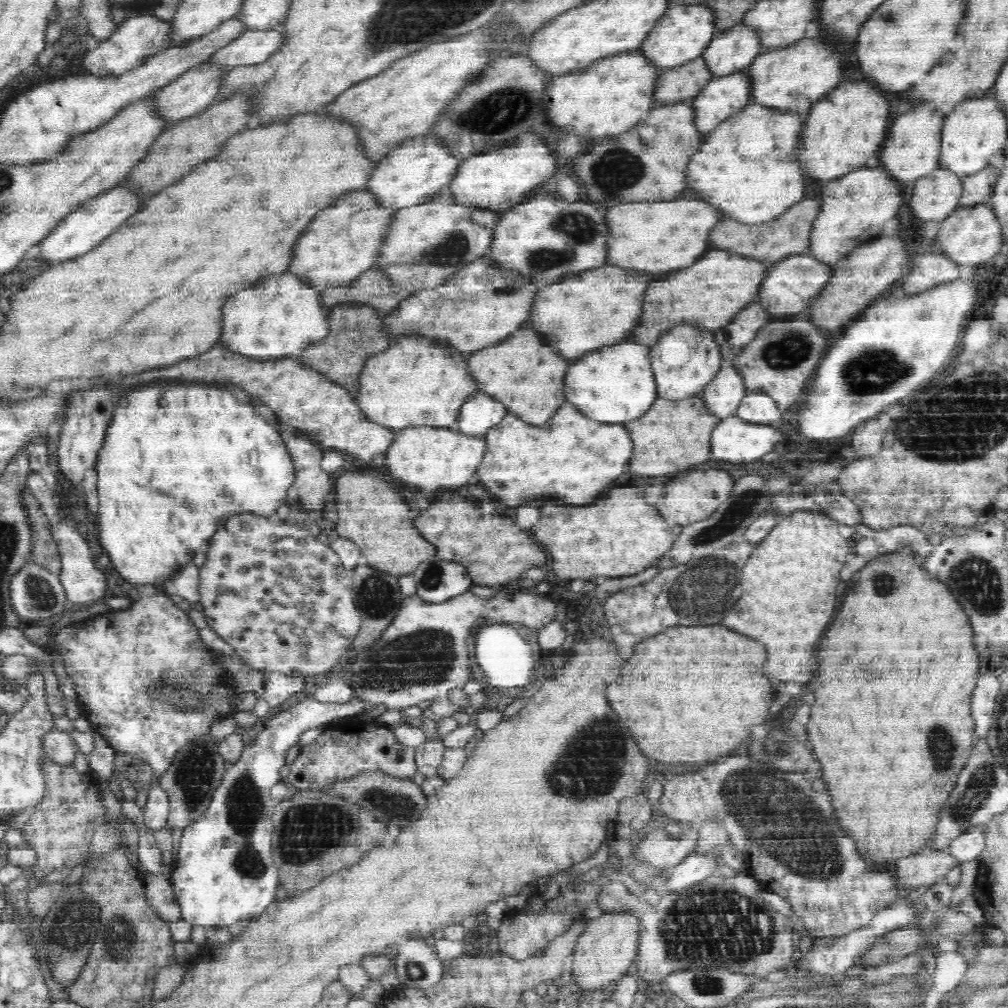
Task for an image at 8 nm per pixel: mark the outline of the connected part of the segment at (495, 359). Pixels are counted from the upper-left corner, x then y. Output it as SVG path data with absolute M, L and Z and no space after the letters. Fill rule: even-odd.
M531 330L512 332L508 334L508 338L504 338L504 342L494 344L490 348L480 348L472 352L468 358L468 370L476 382L478 392L490 394L500 404L504 404L510 414L536 426L550 420L550 416L564 402L562 396L562 374L566 374L564 364L566 360L556 356L556 352L550 346L546 346L546 343ZM526 356L530 358L528 362L532 364L530 372Z

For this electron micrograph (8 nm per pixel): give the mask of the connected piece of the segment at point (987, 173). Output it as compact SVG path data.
M988 165L973 175L961 177L960 207L973 207L977 204L988 205L1000 173L1000 170Z

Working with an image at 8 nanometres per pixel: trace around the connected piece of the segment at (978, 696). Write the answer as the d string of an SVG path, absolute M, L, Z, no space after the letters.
M994 670L982 674L972 694L972 716L976 720L976 736L986 736L994 714L996 696L1002 686Z

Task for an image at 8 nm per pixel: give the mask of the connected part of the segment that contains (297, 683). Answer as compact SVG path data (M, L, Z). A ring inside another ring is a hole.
M280 672L268 673L263 697L270 708L274 709L297 692L302 692L306 688L306 679L306 677L289 676Z

